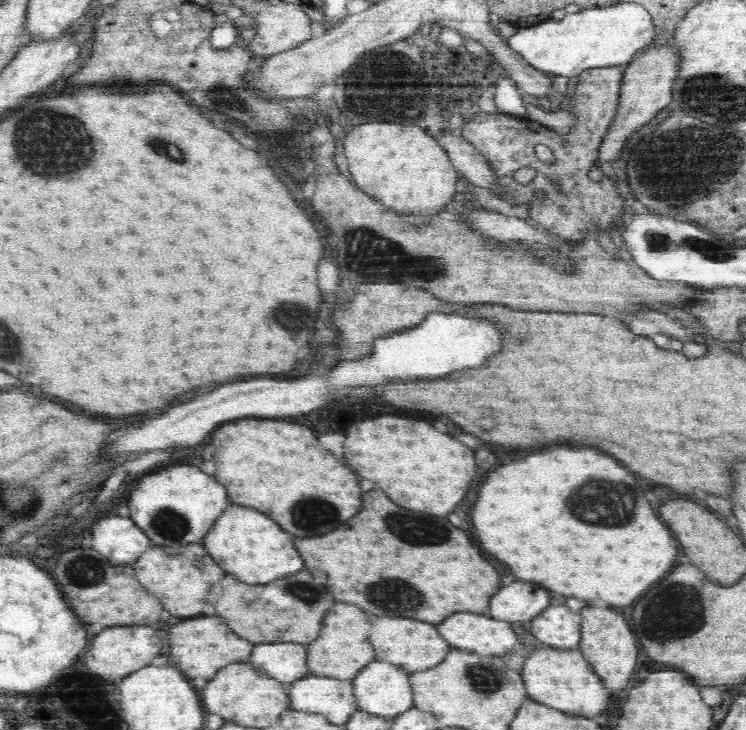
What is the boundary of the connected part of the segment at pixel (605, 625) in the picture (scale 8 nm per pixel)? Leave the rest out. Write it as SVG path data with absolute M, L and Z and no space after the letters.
M588 606L580 614L582 614L582 626L579 649L583 657L602 679L602 683L606 684L607 689L626 688L630 682L630 676L636 670L636 656L638 656L638 642L636 642L634 634L630 632L628 622L624 620L622 614L618 614L610 608Z

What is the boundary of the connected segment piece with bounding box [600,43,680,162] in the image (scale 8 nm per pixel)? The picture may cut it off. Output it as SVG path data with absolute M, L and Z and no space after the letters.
M671 43L662 45L658 49L642 52L624 66L622 86L620 86L620 100L616 118L612 120L603 142L600 146L600 158L614 162L618 156L625 154L626 138L634 130L638 130L656 116L662 108L668 106L673 100L672 88L678 78L678 62L680 62L678 47Z

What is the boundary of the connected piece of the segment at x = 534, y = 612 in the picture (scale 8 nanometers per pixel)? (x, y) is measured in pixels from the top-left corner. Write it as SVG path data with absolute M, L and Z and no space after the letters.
M530 582L504 586L490 598L488 615L498 621L530 621L550 606L550 594Z

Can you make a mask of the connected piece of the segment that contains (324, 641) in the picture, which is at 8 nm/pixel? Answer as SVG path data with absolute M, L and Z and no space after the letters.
M334 604L324 620L324 632L318 632L320 638L306 645L306 662L309 670L318 676L352 681L356 674L374 661L375 652L368 636L372 630L366 614L358 606Z

